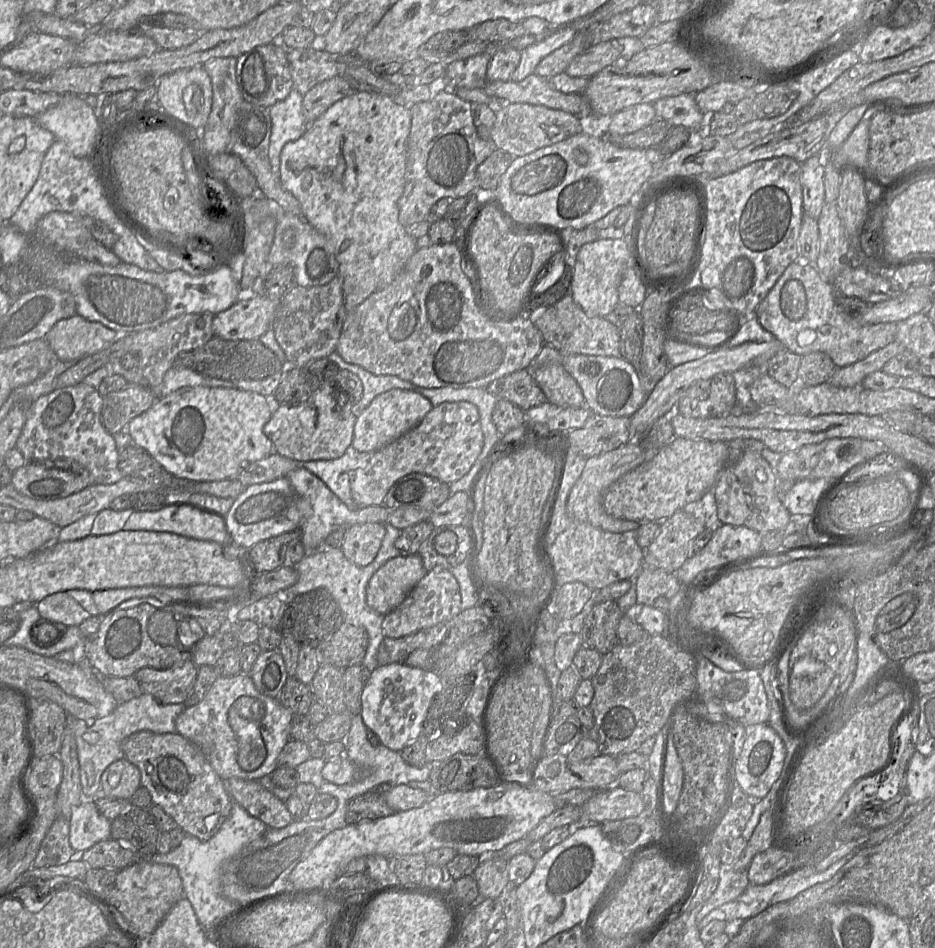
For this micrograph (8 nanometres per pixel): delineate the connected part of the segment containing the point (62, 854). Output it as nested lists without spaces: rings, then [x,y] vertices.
[[[58,816],[41,843],[33,867],[45,868],[67,863],[75,850],[69,842],[69,819]]]

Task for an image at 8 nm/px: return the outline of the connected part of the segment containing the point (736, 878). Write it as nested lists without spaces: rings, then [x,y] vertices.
[[[721,863],[717,888],[697,913],[697,926],[713,909],[736,899],[746,890],[749,885],[747,873],[747,870],[734,871],[732,865]]]

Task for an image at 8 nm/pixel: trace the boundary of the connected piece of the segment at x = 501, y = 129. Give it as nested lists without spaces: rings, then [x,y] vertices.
[[[505,103],[496,111],[490,140],[496,149],[519,157],[530,154],[540,148],[561,142],[585,130],[585,122],[579,117],[557,109],[527,103]]]

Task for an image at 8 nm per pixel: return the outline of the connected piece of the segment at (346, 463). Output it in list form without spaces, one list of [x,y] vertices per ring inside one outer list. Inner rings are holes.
[[[351,444],[340,458],[314,460],[302,466],[321,479],[328,488],[351,510],[360,509],[351,493],[351,472],[364,468],[373,452],[359,452]]]

